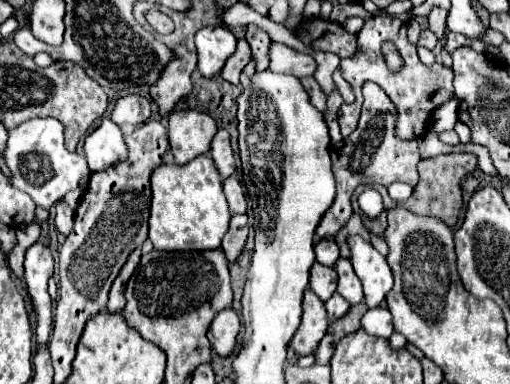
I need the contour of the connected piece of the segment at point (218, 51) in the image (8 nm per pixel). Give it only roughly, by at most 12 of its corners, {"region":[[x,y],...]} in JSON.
{"region":[[229,27],[195,33],[199,71],[215,77],[235,51]]}

